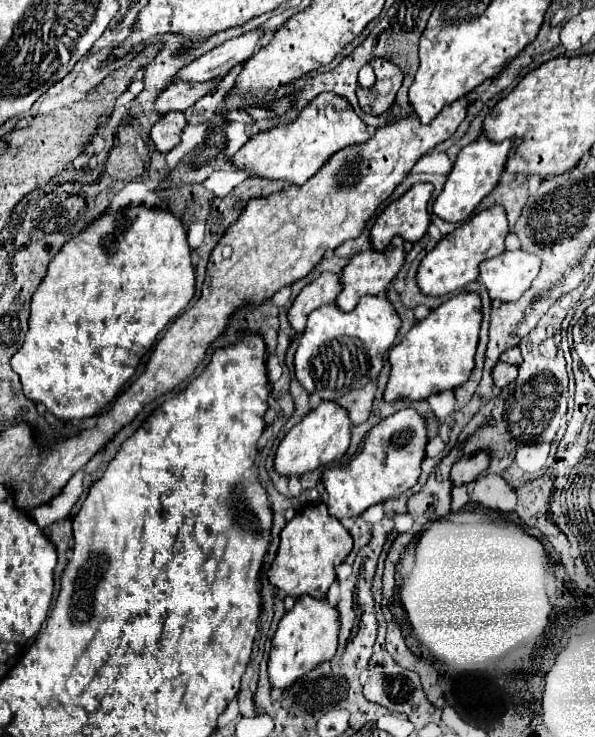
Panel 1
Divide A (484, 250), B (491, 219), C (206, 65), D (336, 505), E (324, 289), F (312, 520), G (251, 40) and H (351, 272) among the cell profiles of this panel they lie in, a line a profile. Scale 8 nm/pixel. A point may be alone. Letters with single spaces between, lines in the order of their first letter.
A B
C G
D
E
F
H

